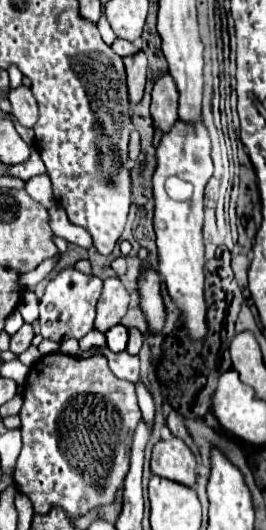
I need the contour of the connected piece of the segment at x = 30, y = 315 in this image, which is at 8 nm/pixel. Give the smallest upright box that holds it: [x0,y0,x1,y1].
[18,290,38,324]

